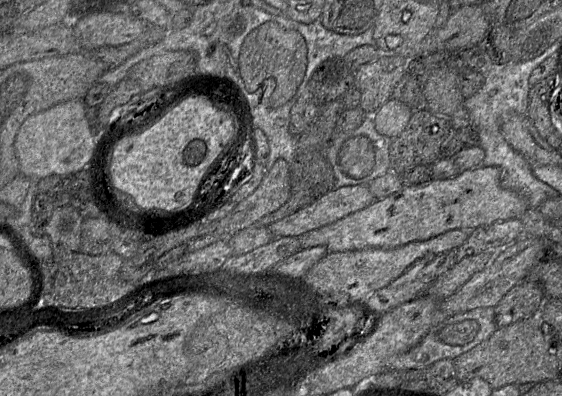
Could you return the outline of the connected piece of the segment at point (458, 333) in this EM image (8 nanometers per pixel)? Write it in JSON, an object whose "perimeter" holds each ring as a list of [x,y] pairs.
{"perimeter":[[[480,307],[450,315],[431,327],[419,344],[407,352],[388,358],[386,360],[386,370],[427,369],[438,360],[454,360],[481,342],[489,339],[497,329],[494,307]]]}

